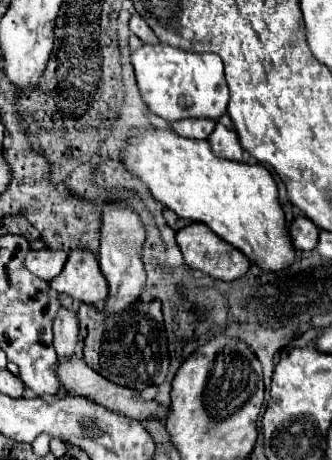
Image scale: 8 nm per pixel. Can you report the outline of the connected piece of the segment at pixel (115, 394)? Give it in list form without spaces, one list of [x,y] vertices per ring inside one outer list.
[[[78,348],[76,356],[70,358],[68,362],[58,362],[58,378],[60,382],[74,394],[78,396],[84,396],[84,398],[90,398],[98,404],[104,404],[106,408],[114,410],[114,412],[120,412],[120,414],[126,414],[134,420],[144,420],[144,418],[156,418],[156,410],[158,410],[158,404],[152,400],[152,402],[142,402],[142,400],[136,400],[136,392],[130,390],[130,388],[122,388],[122,386],[116,386],[112,382],[108,382],[106,378],[102,378],[98,372],[94,372],[90,366],[86,366],[84,358],[82,358],[82,350]]]

